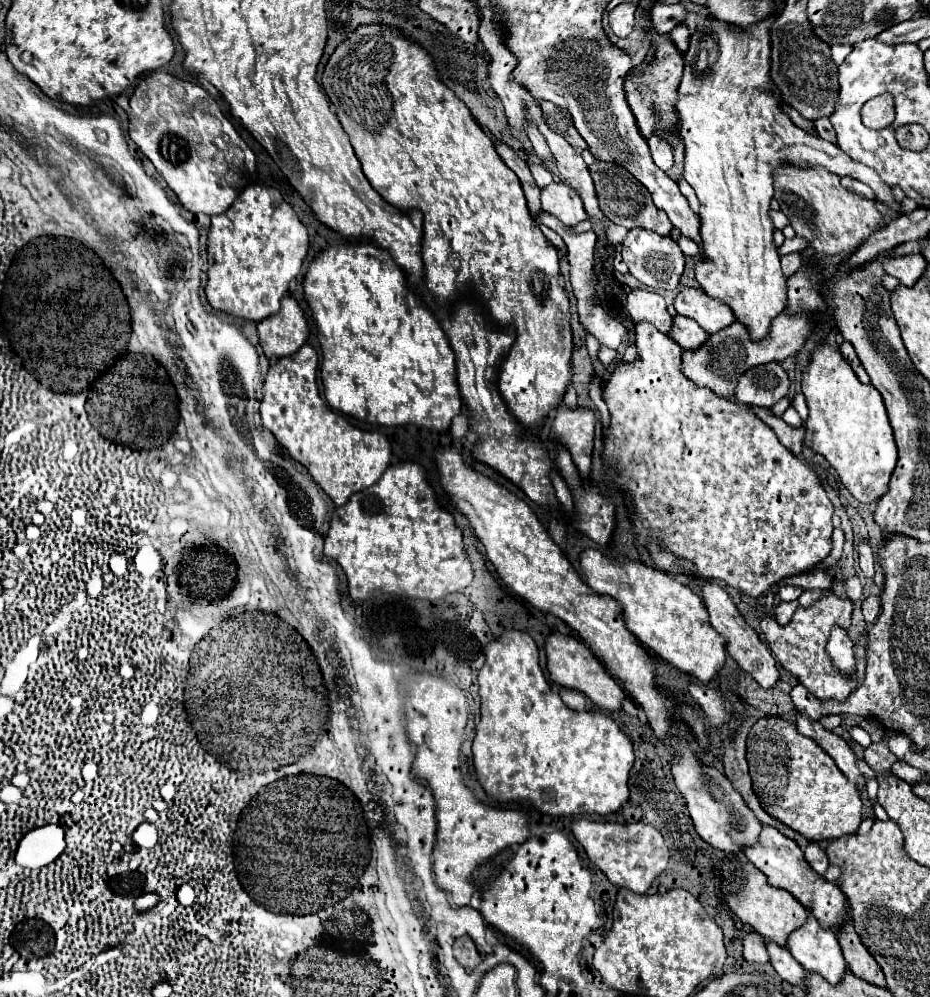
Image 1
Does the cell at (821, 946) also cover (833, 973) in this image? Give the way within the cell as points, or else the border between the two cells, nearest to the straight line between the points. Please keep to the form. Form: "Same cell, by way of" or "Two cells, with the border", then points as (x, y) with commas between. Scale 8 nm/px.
Same cell, by way of (834, 960)

